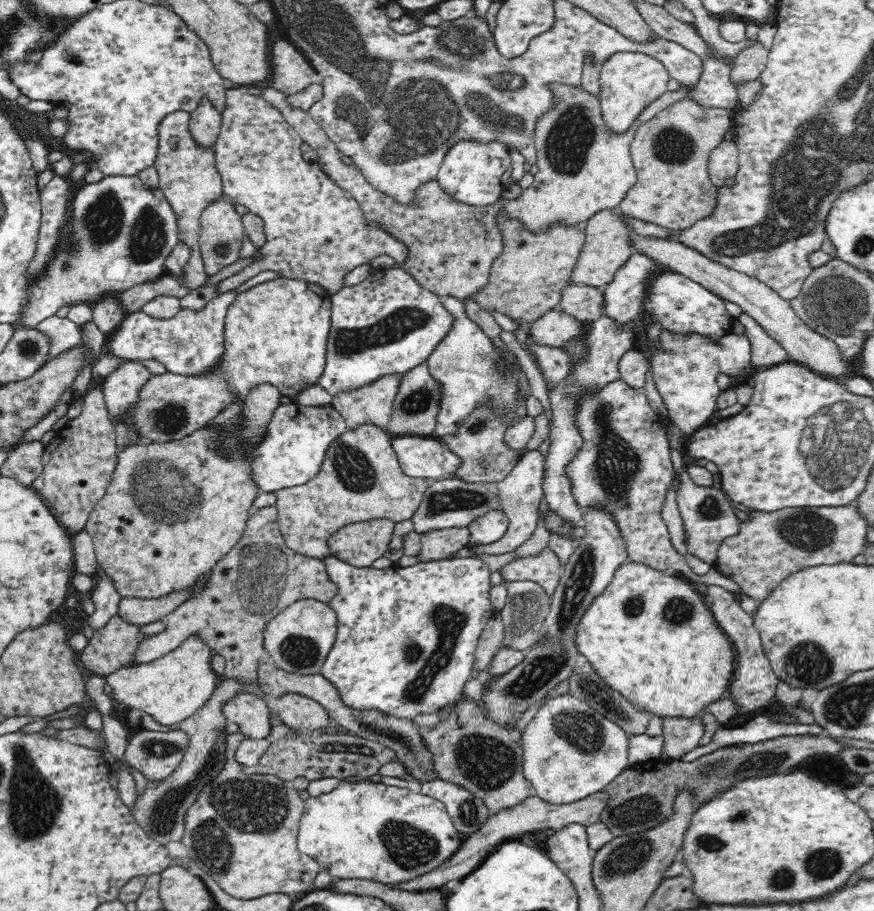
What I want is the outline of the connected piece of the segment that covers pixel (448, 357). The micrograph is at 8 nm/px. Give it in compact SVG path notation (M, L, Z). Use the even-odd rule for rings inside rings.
M444 297L442 307L452 315L452 328L426 360L432 375L442 383L444 389L435 437L458 432L458 425L466 420L466 416L478 403L488 403L496 407L498 413L509 418L509 428L514 426L521 416L528 415L524 403L526 400L515 400L515 378L501 372L499 354L480 326L466 315L461 298Z

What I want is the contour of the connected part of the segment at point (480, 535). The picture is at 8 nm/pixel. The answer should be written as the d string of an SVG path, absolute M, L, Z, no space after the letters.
M501 507L500 510L488 512L486 516L480 516L472 524L469 524L470 542L468 542L468 547L496 542L502 538L508 527L509 518Z

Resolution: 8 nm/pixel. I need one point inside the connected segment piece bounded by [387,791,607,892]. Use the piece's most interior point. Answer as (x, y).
(532, 814)

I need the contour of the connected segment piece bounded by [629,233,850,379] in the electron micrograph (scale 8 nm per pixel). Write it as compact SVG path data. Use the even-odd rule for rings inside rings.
M633 233L629 238L629 243L633 252L647 256L667 270L687 276L690 280L701 284L706 290L724 299L725 302L732 302L732 304L740 306L743 314L755 320L770 338L786 349L790 361L802 364L818 374L823 374L823 376L829 374L840 379L848 376L849 361L840 357L839 350L831 339L810 328L810 325L798 316L787 300L784 300L777 292L774 292L773 288L766 286L762 281L733 268L728 268L722 263L704 256L698 249L682 242L672 241L672 239L641 236Z

